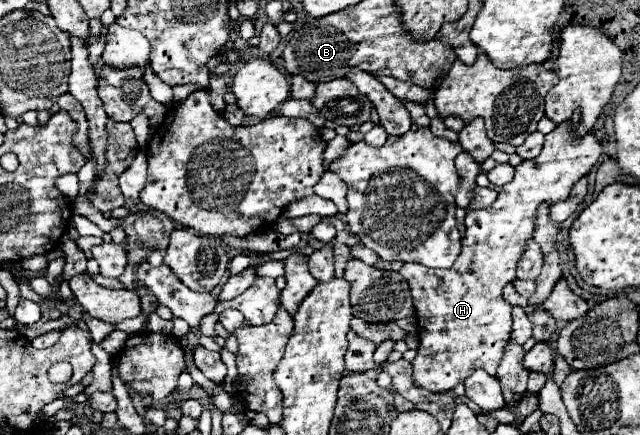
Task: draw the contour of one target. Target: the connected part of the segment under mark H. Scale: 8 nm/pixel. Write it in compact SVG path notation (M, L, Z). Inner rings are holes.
M574 111L572 119L568 123L560 123L552 133L546 135L544 147L536 159L526 159L516 167L514 179L502 187L498 193L498 199L492 203L490 209L476 209L468 211L464 225L466 225L466 239L462 241L462 251L456 259L456 263L450 269L428 269L420 263L404 263L400 273L406 277L414 307L416 307L416 331L418 331L418 355L412 361L414 367L414 383L420 385L426 391L450 391L458 383L462 383L472 371L484 369L488 375L496 375L504 343L510 337L512 329L512 305L504 303L502 287L516 279L516 263L520 261L520 255L528 241L532 239L534 223L536 223L536 209L542 201L556 203L570 195L572 185L586 175L594 163L598 161L602 153L602 143L596 139L596 135L590 131L584 137L576 137L576 123L580 121L580 111Z

